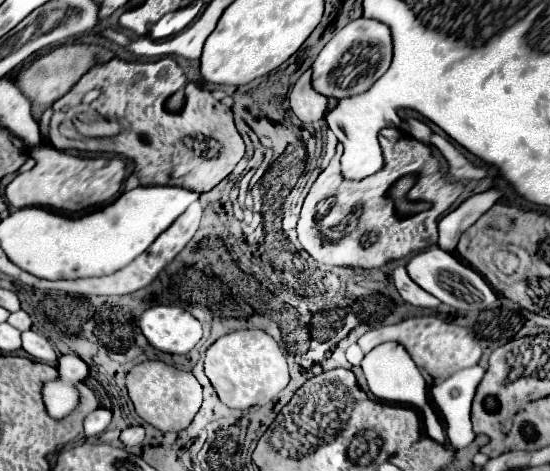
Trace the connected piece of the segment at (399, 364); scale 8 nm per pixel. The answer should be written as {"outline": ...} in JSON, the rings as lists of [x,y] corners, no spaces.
{"outline":[[[383,342],[379,344],[373,352],[367,352],[363,362],[361,362],[361,368],[363,368],[363,374],[367,378],[367,386],[369,390],[379,398],[379,400],[385,400],[385,402],[397,402],[397,404],[409,404],[413,406],[415,410],[419,410],[423,422],[425,422],[425,428],[427,428],[427,434],[443,444],[446,442],[445,429],[439,419],[439,416],[435,414],[435,410],[431,408],[431,402],[429,402],[429,396],[427,396],[427,384],[419,372],[419,368],[415,366],[415,362],[411,360],[411,356],[407,354],[407,350],[401,346],[401,344],[395,344],[395,342]]]}

